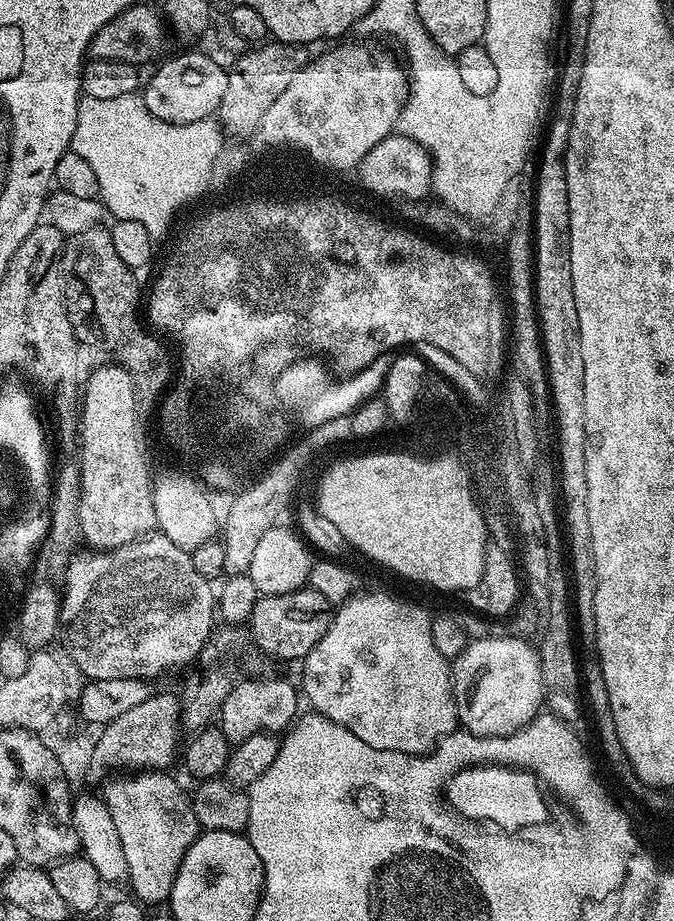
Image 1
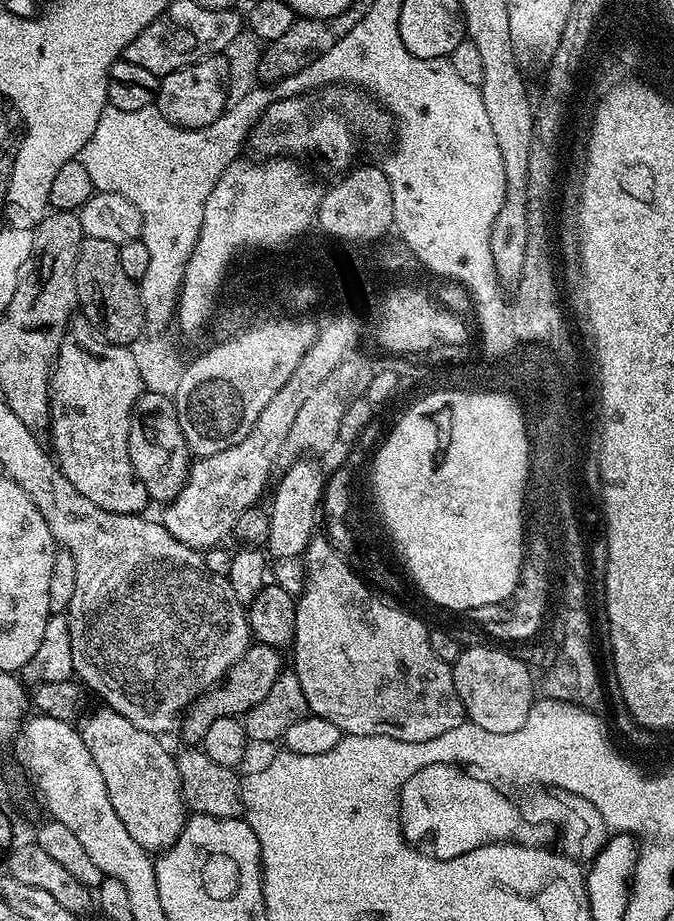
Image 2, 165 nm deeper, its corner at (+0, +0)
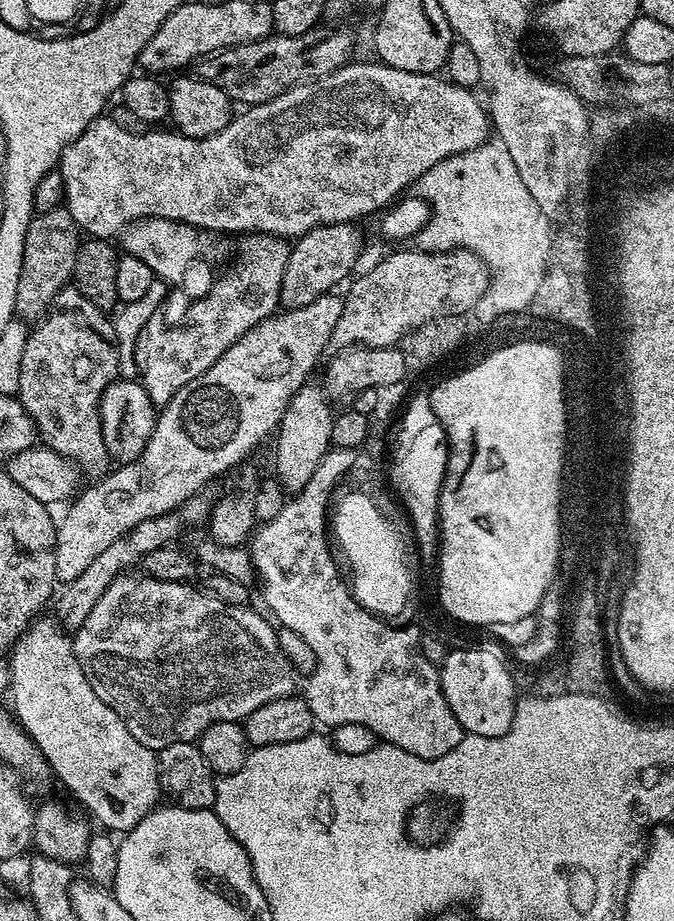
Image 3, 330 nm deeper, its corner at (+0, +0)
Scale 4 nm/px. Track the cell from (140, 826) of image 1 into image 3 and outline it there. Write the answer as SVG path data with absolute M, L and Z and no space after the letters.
M44 614L33 620L10 649L8 668L12 672L11 711L39 748L47 767L52 767L61 782L72 791L73 798L88 810L87 815L109 833L129 832L157 807L159 800L156 799L161 799L157 753L142 746L142 742L138 742L138 738L130 734L124 719L110 706L106 706L106 702L102 702L98 694L94 694L94 686L90 686L76 652L72 649L72 636L55 615L48 615Z

